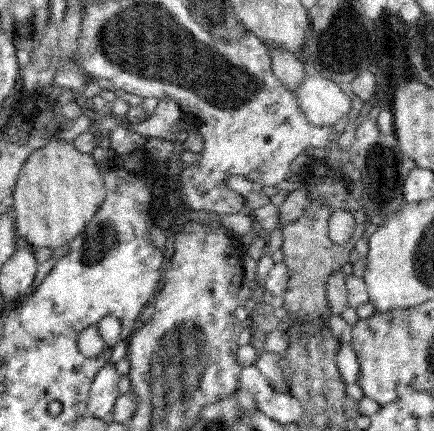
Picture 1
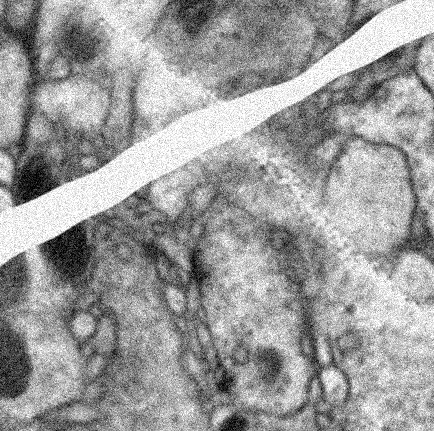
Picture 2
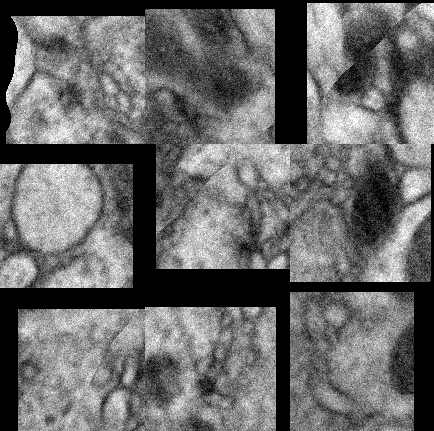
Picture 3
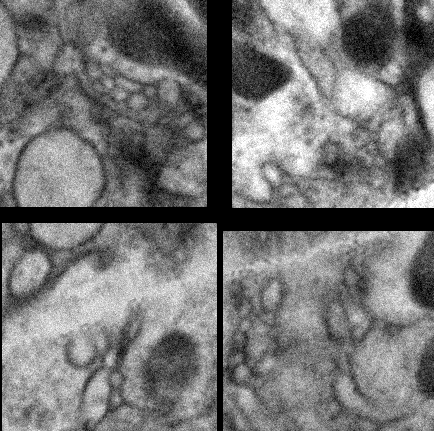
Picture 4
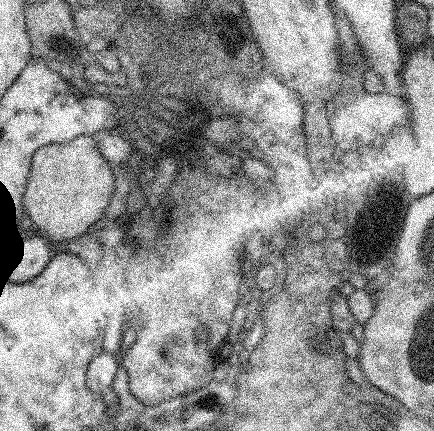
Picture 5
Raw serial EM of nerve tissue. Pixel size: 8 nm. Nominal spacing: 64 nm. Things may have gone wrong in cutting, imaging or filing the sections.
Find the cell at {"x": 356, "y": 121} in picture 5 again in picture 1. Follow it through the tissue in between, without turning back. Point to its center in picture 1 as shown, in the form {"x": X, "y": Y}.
{"x": 323, "y": 103}

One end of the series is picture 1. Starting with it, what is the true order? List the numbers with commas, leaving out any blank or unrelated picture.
1, 4, 3, 2, 5

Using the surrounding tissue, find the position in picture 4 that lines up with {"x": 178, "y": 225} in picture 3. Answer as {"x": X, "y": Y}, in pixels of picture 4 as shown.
{"x": 189, "y": 236}

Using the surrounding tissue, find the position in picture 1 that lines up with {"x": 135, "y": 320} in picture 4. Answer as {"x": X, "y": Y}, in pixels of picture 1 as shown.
{"x": 145, "y": 311}

